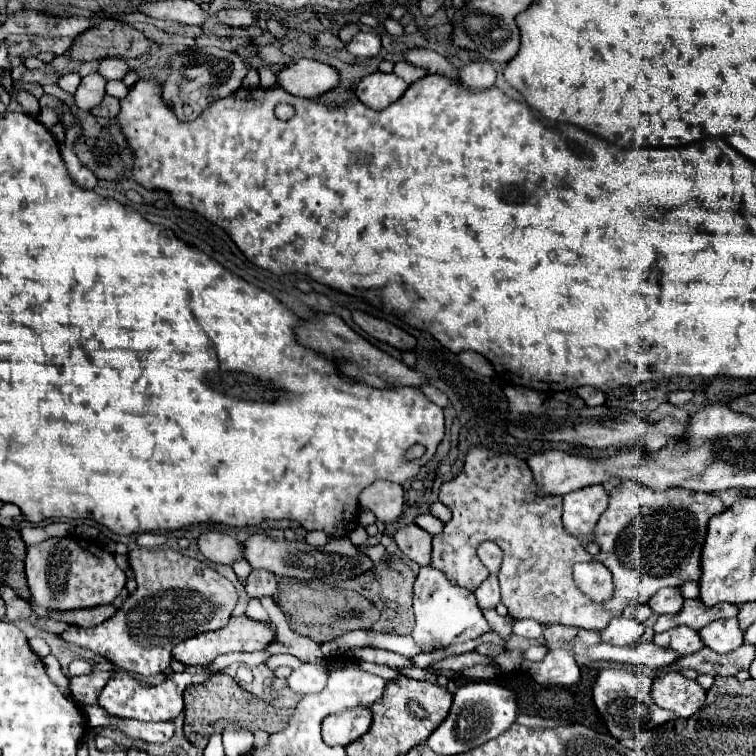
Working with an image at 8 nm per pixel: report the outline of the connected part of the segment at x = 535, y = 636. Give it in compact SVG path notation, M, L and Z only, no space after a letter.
M515 620L513 622L513 634L531 638L531 640L543 640L543 626L535 620Z

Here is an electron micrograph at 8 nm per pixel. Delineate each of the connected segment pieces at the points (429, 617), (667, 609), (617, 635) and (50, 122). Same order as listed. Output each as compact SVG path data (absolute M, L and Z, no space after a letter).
M423 566L419 570L419 576L413 588L413 608L415 608L415 628L411 632L411 638L421 646L461 644L491 630L477 606L475 594L467 592L467 588L459 588L451 584L443 576L443 572L431 566Z
M663 588L649 600L649 608L659 616L675 614L679 612L681 606L683 606L683 596L677 588Z
M627 616L613 618L605 630L601 630L601 642L613 644L613 646L625 646L627 644L627 630L635 630L635 620Z
M41 108L41 112L39 112L39 120L47 126L47 128L53 128L55 124L59 124L59 114L57 114L57 110L55 108Z

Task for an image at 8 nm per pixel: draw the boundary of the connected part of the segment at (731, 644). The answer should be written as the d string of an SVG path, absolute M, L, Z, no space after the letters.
M735 618L715 620L713 624L707 624L707 628L701 628L699 636L707 648L719 654L729 654L743 644L743 632Z

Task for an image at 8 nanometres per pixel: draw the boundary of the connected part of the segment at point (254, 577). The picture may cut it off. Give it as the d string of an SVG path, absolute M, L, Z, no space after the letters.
M251 570L247 578L245 592L251 598L263 598L263 596L273 596L277 592L277 576L267 570Z

